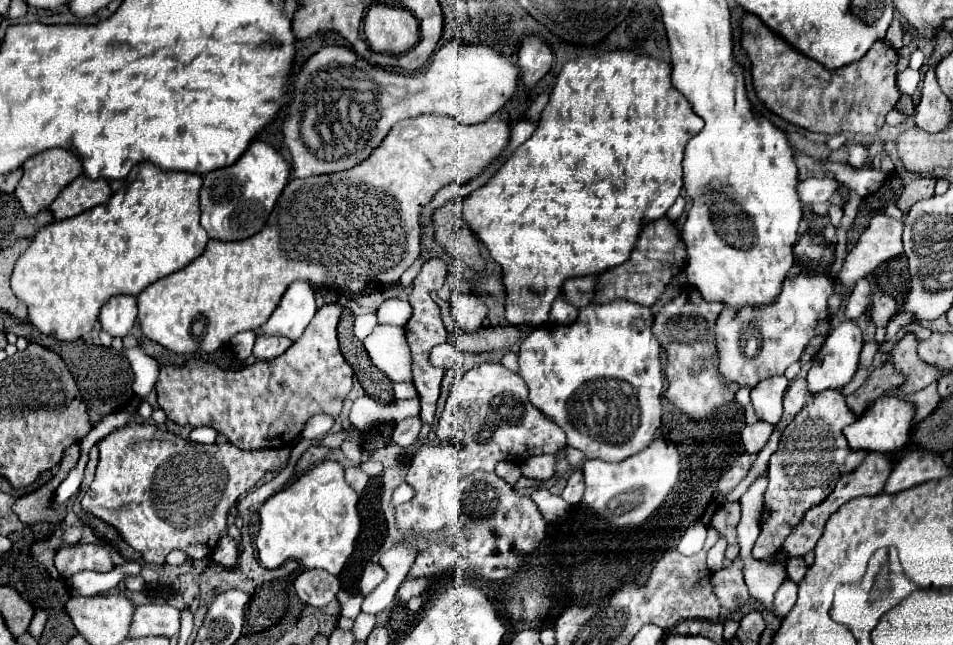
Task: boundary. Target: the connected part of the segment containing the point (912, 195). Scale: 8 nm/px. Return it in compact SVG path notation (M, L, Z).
M918 177L918 179L912 179L904 187L904 191L902 191L902 195L898 199L898 207L904 213L908 213L910 205L914 205L920 199L926 199L926 197L932 197L934 195L934 185L936 185L936 179L934 177Z

